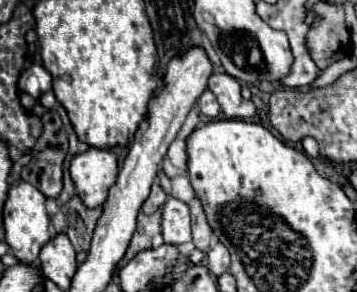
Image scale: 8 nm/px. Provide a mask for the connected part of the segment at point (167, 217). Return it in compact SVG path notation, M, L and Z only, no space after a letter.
M167 197L163 205L163 239L165 243L173 245L183 245L191 241L191 223L189 223L189 205L175 199Z

